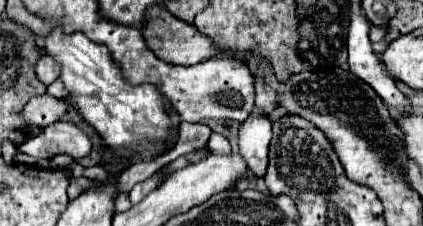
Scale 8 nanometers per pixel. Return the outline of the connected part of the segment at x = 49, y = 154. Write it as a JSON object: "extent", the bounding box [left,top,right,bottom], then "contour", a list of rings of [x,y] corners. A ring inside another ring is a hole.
{"extent":[18,122,90,158],"contour":[[[54,122],[44,128],[44,134],[24,142],[18,150],[36,158],[54,158],[56,154],[82,158],[90,154],[90,140],[78,126],[70,122]]]}

